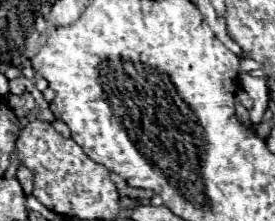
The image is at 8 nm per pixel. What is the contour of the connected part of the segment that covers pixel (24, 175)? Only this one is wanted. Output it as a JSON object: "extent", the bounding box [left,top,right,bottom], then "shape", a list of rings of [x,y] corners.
{"extent":[18,165,32,195],"shape":[[[20,165],[20,169],[18,169],[18,181],[20,181],[24,193],[30,195],[32,193],[32,173],[24,165]]]}

